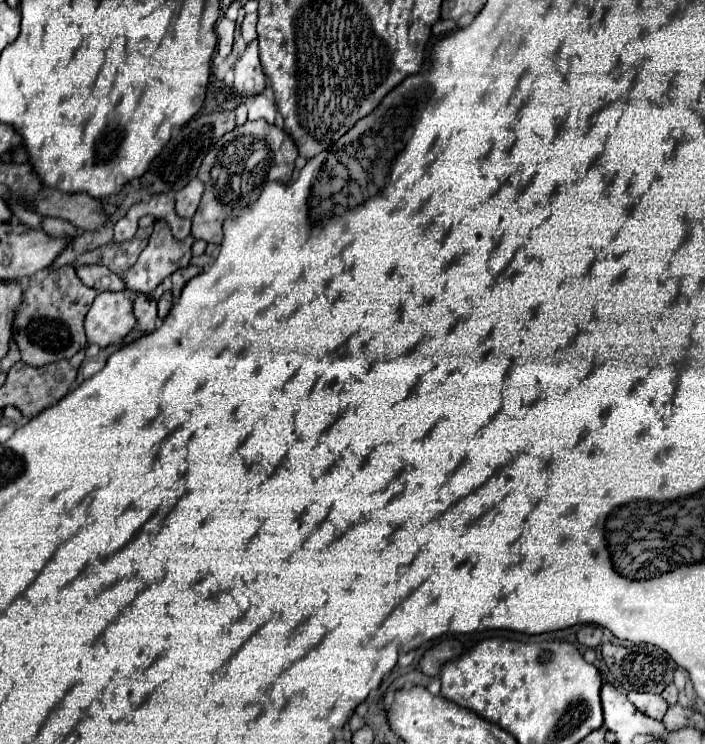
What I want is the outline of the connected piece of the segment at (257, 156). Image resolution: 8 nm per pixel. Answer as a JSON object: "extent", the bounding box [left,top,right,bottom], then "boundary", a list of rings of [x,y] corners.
{"extent":[192,119,298,243],"boundary":[[[264,119],[246,121],[234,131],[226,133],[204,157],[198,171],[198,179],[204,181],[204,197],[198,205],[198,211],[192,217],[192,235],[194,239],[204,239],[206,243],[222,241],[222,223],[224,219],[242,205],[248,205],[258,199],[264,183],[292,179],[294,161],[298,157],[298,147],[292,137]]]}

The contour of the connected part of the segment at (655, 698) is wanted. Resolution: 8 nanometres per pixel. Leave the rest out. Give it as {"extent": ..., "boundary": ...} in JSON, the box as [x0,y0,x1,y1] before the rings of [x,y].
{"extent":[628,691,668,719],"boundary":[[[630,691],[628,699],[636,705],[636,709],[640,709],[642,713],[646,713],[652,719],[662,719],[668,705],[660,695],[654,693],[638,693],[638,691]]]}

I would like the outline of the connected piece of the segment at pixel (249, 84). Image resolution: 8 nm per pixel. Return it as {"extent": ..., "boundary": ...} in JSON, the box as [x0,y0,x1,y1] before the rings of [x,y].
{"extent":[232,41,264,97],"boundary":[[[258,41],[246,45],[246,51],[234,65],[232,93],[240,97],[252,97],[264,91],[264,73],[258,59]]]}

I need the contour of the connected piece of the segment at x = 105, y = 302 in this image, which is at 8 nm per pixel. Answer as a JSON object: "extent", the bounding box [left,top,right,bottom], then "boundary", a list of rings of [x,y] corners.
{"extent":[84,291,136,347],"boundary":[[[124,291],[98,293],[84,319],[88,343],[100,347],[108,347],[118,337],[128,335],[134,325],[136,317],[132,313],[132,303]]]}

